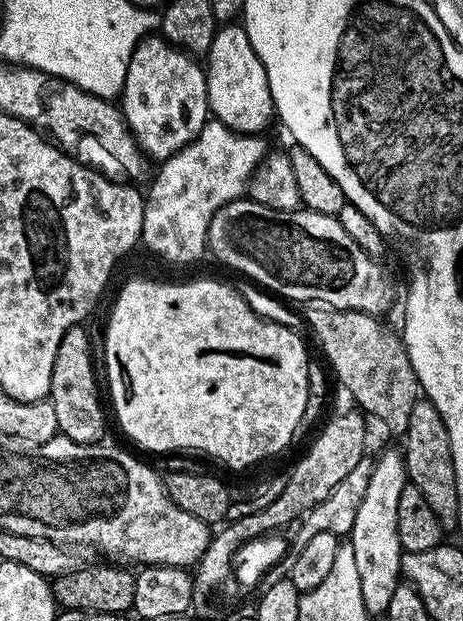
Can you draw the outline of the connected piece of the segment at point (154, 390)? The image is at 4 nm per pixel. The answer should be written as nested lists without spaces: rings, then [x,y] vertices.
[[[130,279],[130,280],[128,280],[128,281],[127,281],[127,283],[126,283],[126,284],[124,284],[124,285],[123,285],[123,287],[122,287],[122,288],[120,288],[120,289],[119,289],[119,291],[118,291],[118,300],[116,300],[116,301],[115,301],[115,303],[114,303],[114,308],[112,308],[112,309],[111,309],[111,311],[110,311],[110,324],[108,324],[108,325],[107,325],[107,327],[106,327],[106,379],[105,379],[105,375],[104,375],[104,383],[105,383],[105,386],[106,386],[106,383],[107,383],[107,385],[108,385],[108,386],[110,386],[110,399],[111,399],[111,401],[112,401],[112,402],[114,402],[114,415],[115,415],[115,417],[116,417],[116,418],[118,418],[118,423],[119,423],[119,425],[120,425],[120,426],[122,426],[122,431],[123,431],[123,433],[124,433],[124,434],[126,434],[126,435],[127,435],[127,437],[128,437],[128,438],[130,438],[130,439],[131,439],[131,441],[132,441],[132,442],[134,442],[134,443],[139,443],[139,445],[140,445],[140,446],[142,446],[142,447],[143,447],[143,449],[144,449],[144,450],[146,450],[146,451],[203,451],[203,453],[204,453],[204,454],[206,454],[206,455],[211,455],[211,457],[212,457],[212,458],[214,458],[214,459],[219,459],[219,461],[220,461],[220,462],[222,462],[222,463],[227,463],[227,465],[228,465],[228,466],[230,466],[230,467],[250,467],[250,466],[252,466],[252,465],[253,465],[253,463],[258,463],[258,462],[260,462],[260,461],[261,461],[261,459],[266,459],[266,458],[268,458],[268,457],[269,457],[269,455],[278,455],[278,454],[280,454],[280,453],[281,453],[281,451],[282,451],[282,450],[284,450],[284,449],[285,449],[285,447],[286,447],[286,446],[288,446],[288,445],[289,445],[289,443],[290,443],[290,442],[292,442],[292,441],[293,441],[293,439],[294,439],[294,434],[296,434],[296,433],[297,433],[297,431],[298,431],[298,427],[299,427],[299,428],[301,428],[301,427],[302,427],[302,426],[303,426],[303,421],[302,421],[302,418],[303,418],[303,417],[304,417],[304,409],[305,409],[305,408],[306,408],[306,406],[307,406],[307,405],[308,405],[308,365],[309,365],[309,364],[310,364],[310,362],[312,362],[312,359],[311,359],[311,356],[306,356],[306,343],[305,343],[305,341],[304,341],[304,340],[302,340],[302,339],[301,339],[301,337],[300,337],[300,336],[298,336],[298,335],[297,335],[297,333],[296,333],[296,332],[294,332],[294,331],[293,331],[293,329],[292,329],[292,328],[290,328],[290,327],[285,327],[285,325],[284,325],[284,324],[282,324],[282,323],[273,323],[273,321],[272,321],[272,320],[270,320],[270,319],[261,319],[261,317],[260,317],[260,316],[258,316],[258,315],[257,315],[257,313],[256,313],[256,312],[254,312],[254,311],[253,311],[253,309],[252,309],[252,308],[250,308],[250,307],[249,307],[249,305],[248,305],[248,304],[246,304],[246,303],[245,303],[245,301],[244,301],[244,300],[242,300],[242,299],[241,299],[241,297],[240,297],[240,296],[238,296],[238,295],[237,295],[237,293],[236,293],[236,292],[234,292],[234,291],[233,291],[233,289],[232,289],[232,288],[230,288],[230,287],[229,287],[229,285],[228,285],[228,284],[226,284],[226,283],[217,283],[217,281],[216,281],[216,280],[214,280],[214,279],[194,279],[194,280],[192,280],[192,281],[191,281],[191,283],[157,283],[157,281],[156,281],[156,280],[154,280],[154,279]]]

